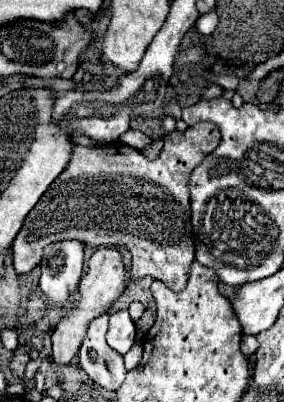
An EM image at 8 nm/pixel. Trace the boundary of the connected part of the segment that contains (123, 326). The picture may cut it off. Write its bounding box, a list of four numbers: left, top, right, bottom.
[107,311,135,355]

